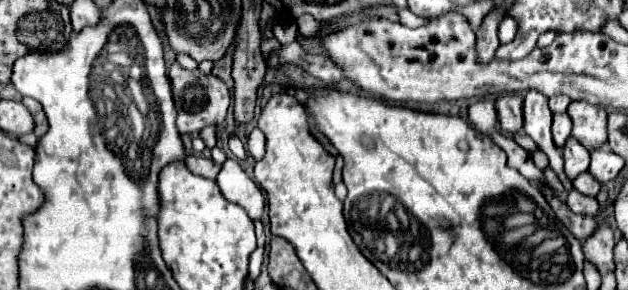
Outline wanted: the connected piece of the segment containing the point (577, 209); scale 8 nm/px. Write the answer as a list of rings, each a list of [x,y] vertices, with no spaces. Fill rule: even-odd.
[[[575,188],[567,194],[567,206],[575,214],[587,214],[587,216],[595,216],[595,212],[599,210],[599,204],[597,204],[595,198],[579,194],[579,192],[575,192]]]

